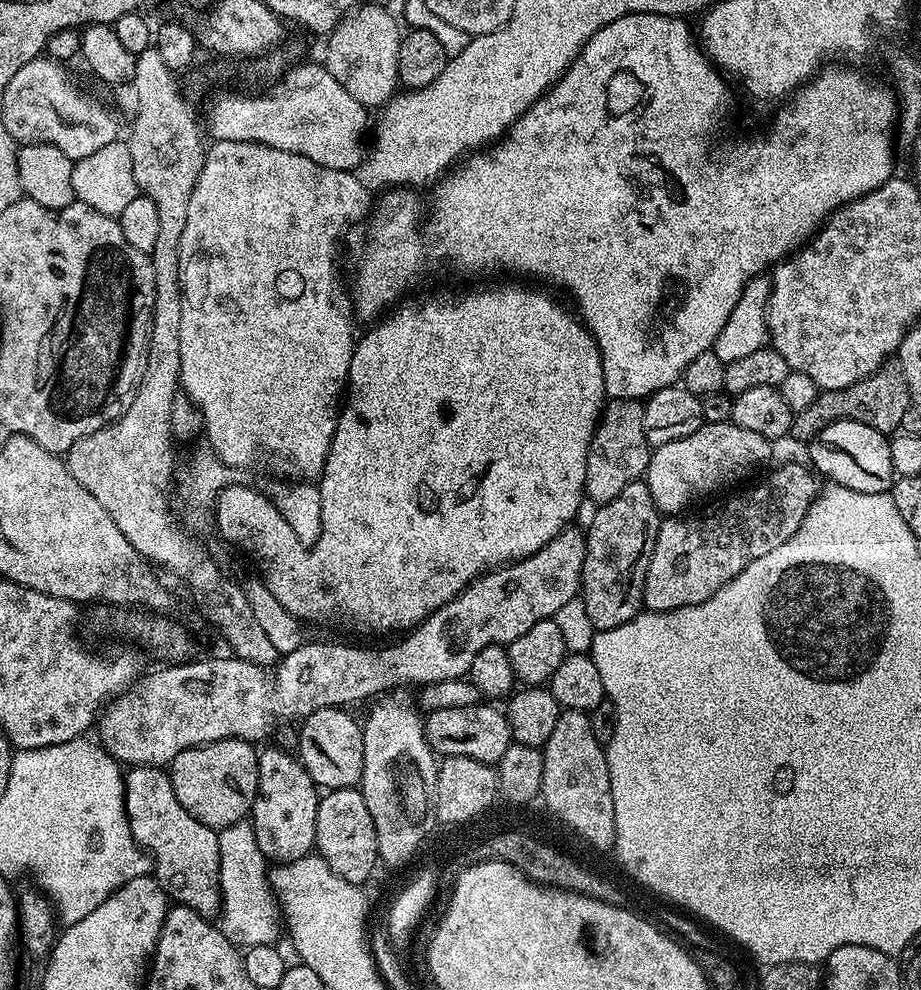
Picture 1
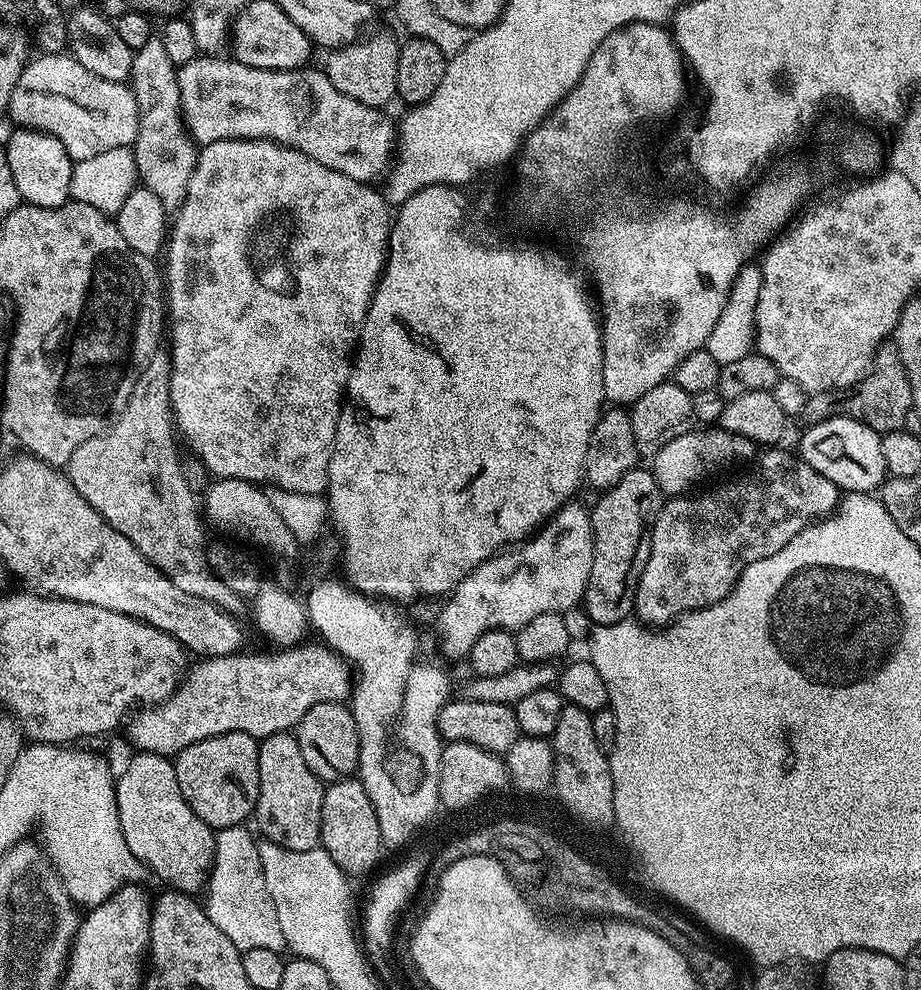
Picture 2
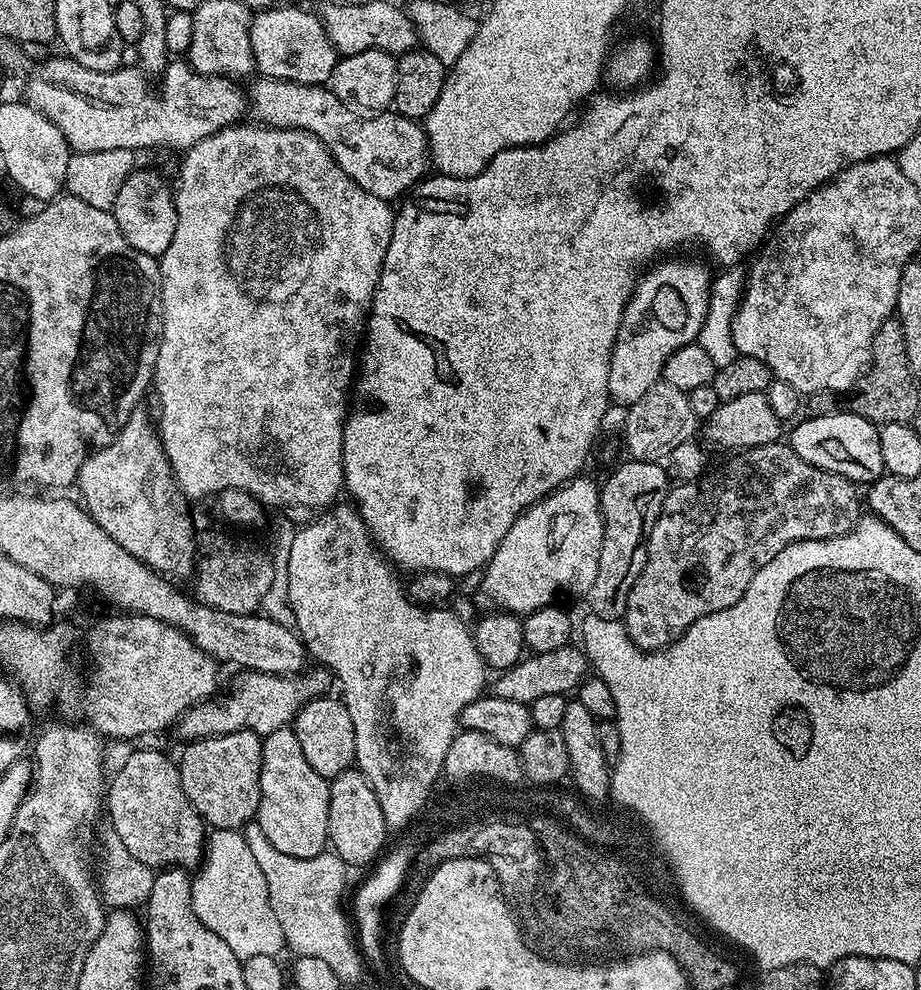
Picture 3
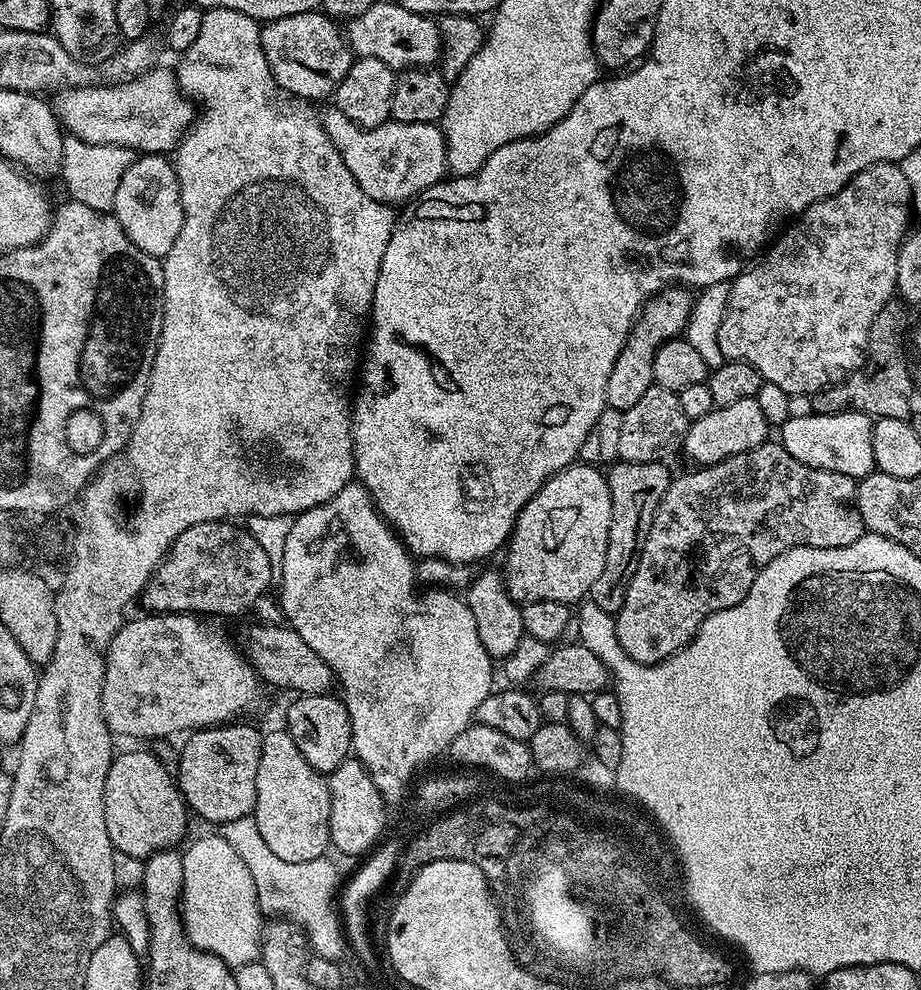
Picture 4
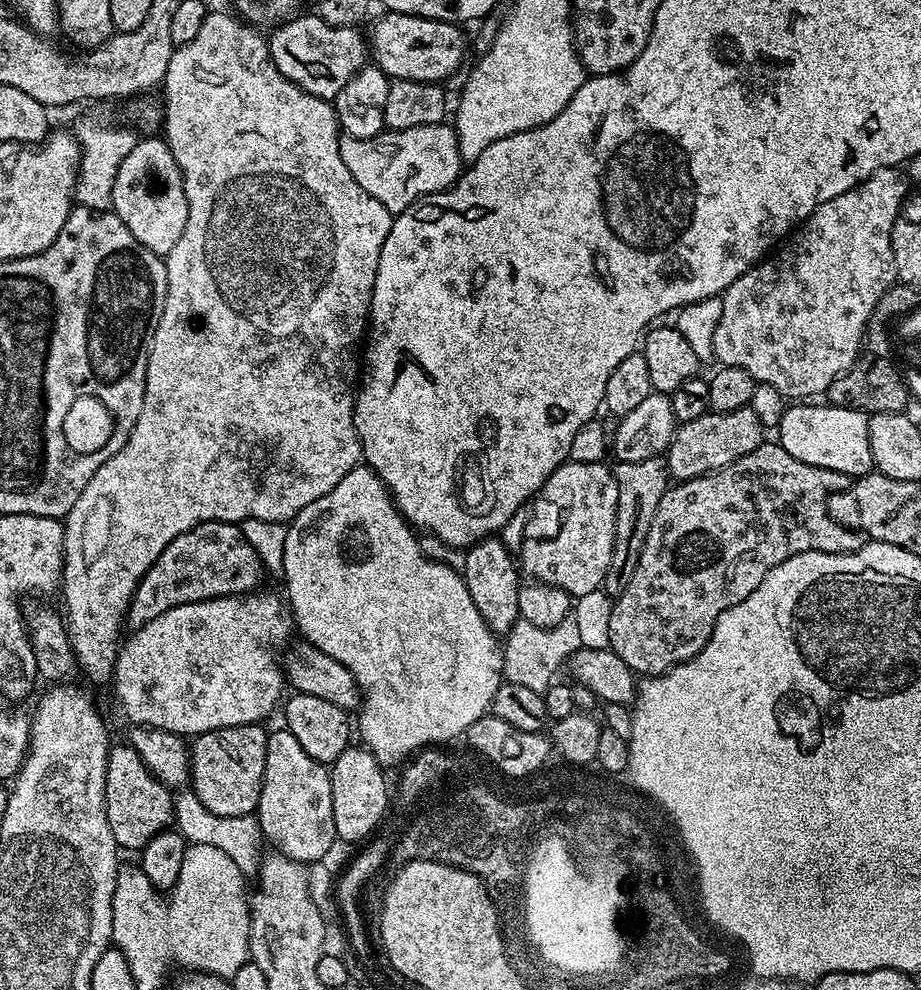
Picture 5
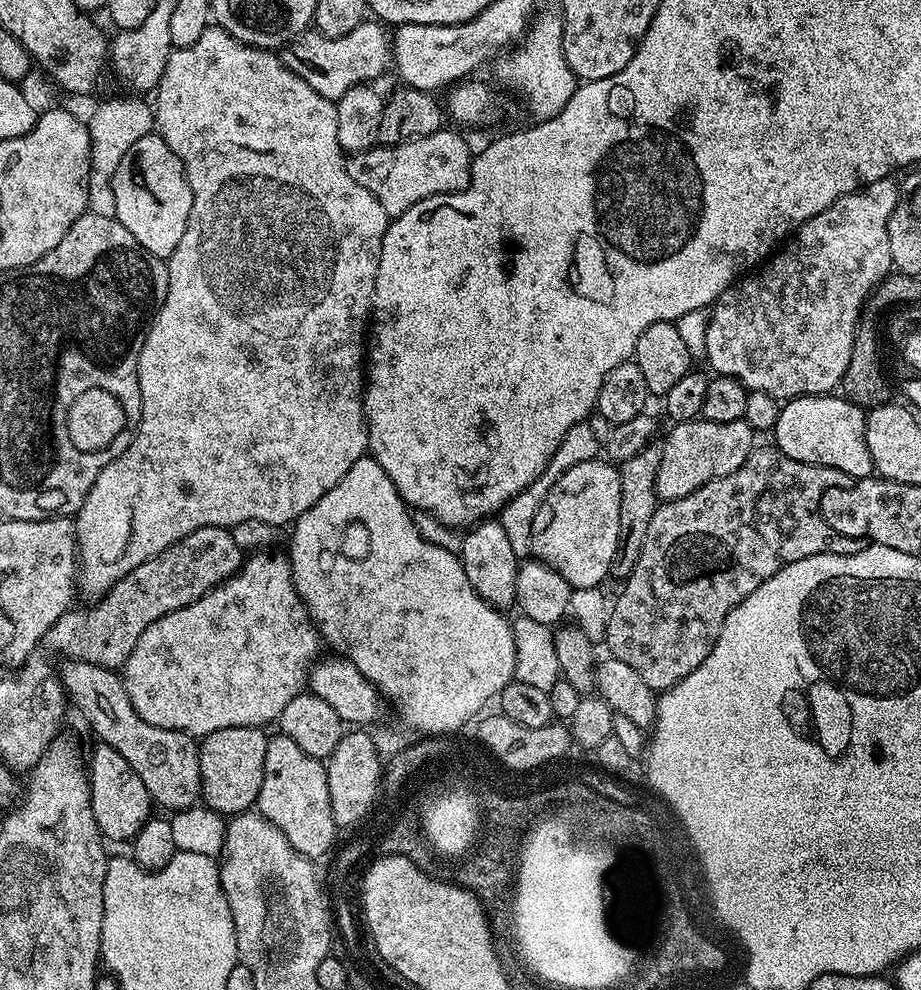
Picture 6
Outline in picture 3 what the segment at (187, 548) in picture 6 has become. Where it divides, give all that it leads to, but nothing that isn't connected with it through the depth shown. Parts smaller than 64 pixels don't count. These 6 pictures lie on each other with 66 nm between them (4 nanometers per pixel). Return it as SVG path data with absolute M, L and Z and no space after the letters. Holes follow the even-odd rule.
M228 532L203 533L196 545L195 599L224 613L253 615L267 599L270 582L274 581L274 562L267 550Z

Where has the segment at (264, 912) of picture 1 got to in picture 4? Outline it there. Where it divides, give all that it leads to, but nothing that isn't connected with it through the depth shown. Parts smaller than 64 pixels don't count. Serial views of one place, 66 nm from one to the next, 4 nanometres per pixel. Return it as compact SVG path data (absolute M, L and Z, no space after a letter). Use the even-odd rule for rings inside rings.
M213 834L213 836L200 836L188 849L183 849L184 858L184 894L182 897L182 919L184 921L184 932L188 940L195 948L201 948L203 952L214 954L222 958L229 968L235 970L246 962L260 960L260 946L264 939L266 927L265 917L258 898L254 878L246 866L246 862L226 842L224 836Z

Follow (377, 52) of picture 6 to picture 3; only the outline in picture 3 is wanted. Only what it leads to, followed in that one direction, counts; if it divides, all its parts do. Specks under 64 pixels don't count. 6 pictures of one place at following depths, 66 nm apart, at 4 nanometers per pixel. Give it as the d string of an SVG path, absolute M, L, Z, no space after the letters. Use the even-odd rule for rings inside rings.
M267 8L256 12L252 18L250 30L250 50L256 63L255 71L261 77L269 80L285 80L298 84L327 85L332 78L332 71L338 59L336 47L330 42L326 30L322 26L319 17L312 11L307 12L304 8Z

